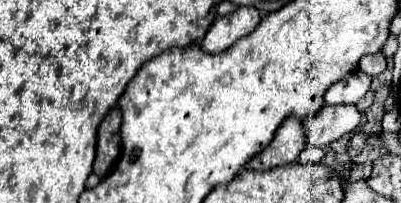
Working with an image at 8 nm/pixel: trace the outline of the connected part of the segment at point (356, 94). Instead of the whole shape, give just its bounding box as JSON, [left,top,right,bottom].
[324,71,370,105]

